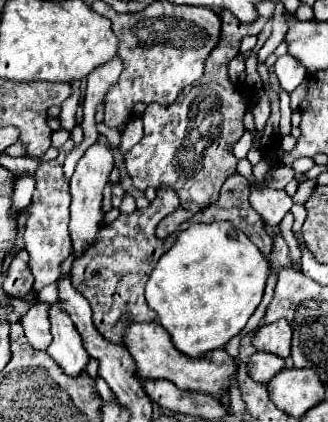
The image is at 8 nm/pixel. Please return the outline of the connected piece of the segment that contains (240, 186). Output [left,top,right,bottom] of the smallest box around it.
[194,174,272,256]

